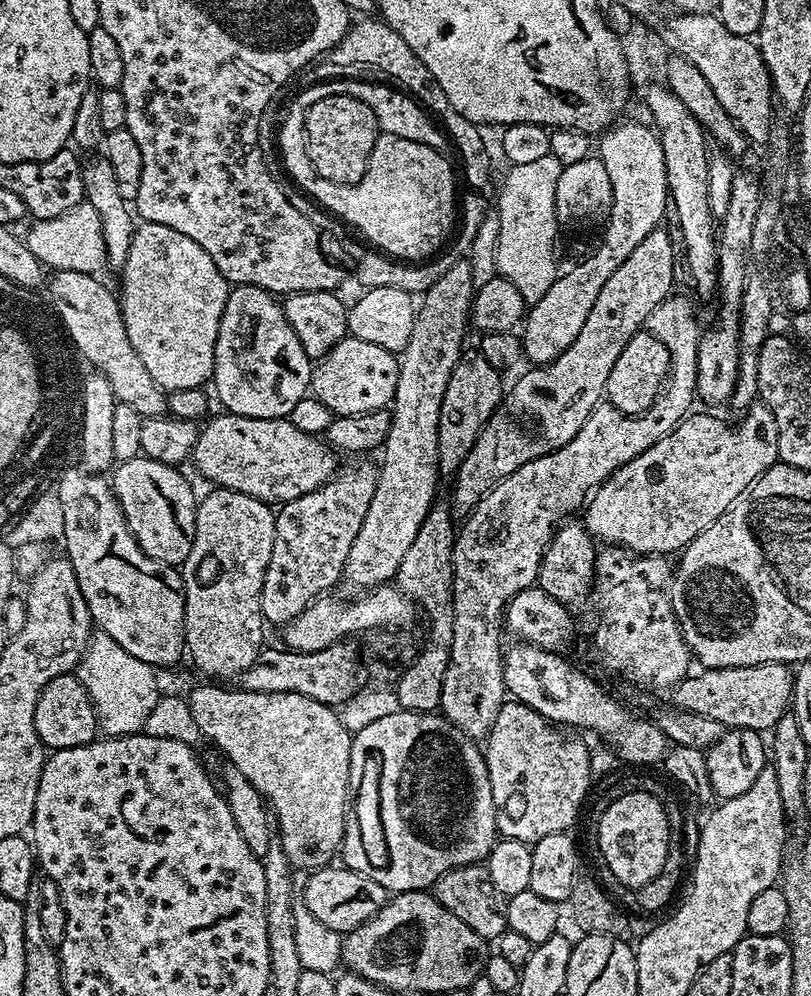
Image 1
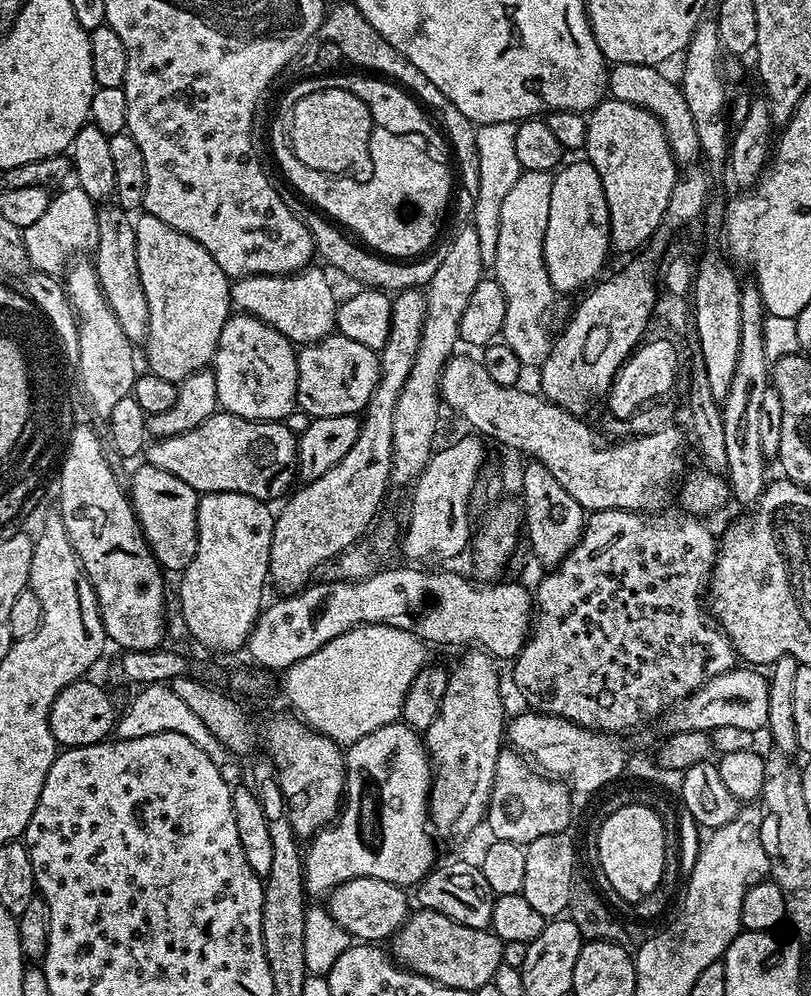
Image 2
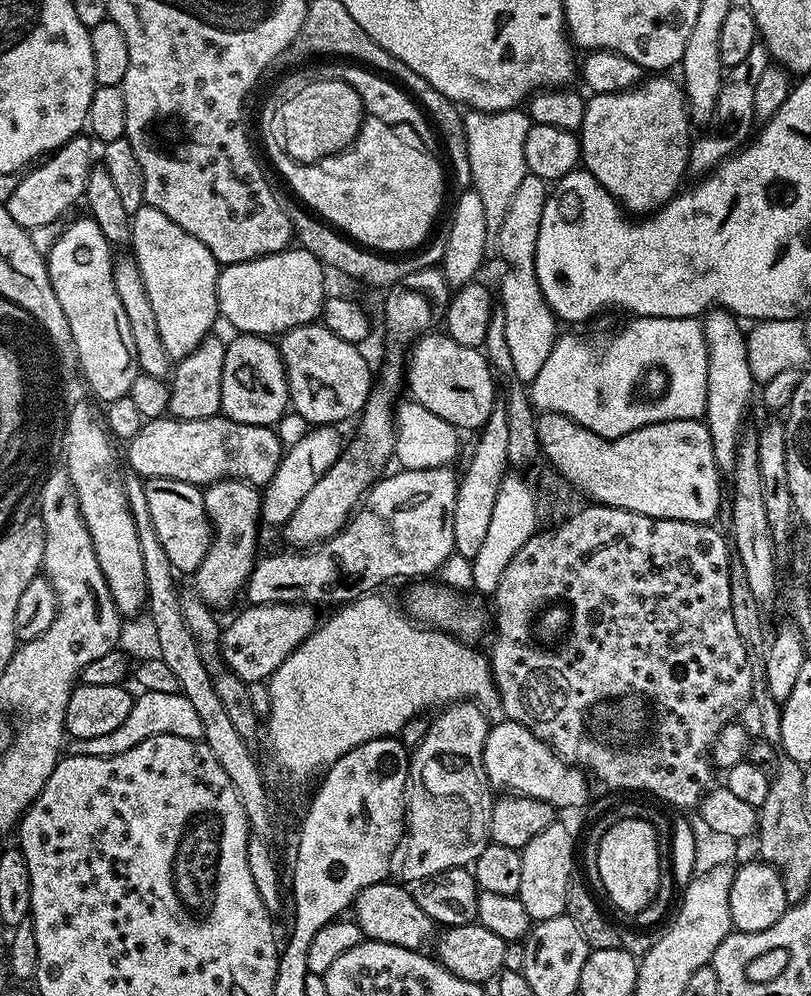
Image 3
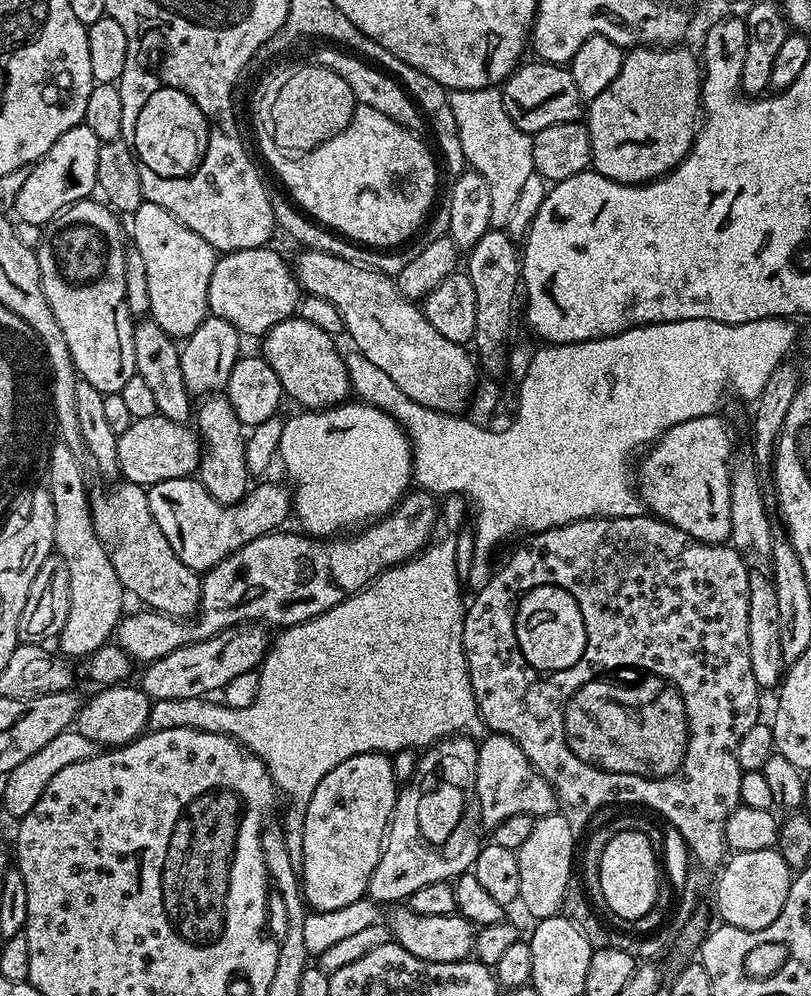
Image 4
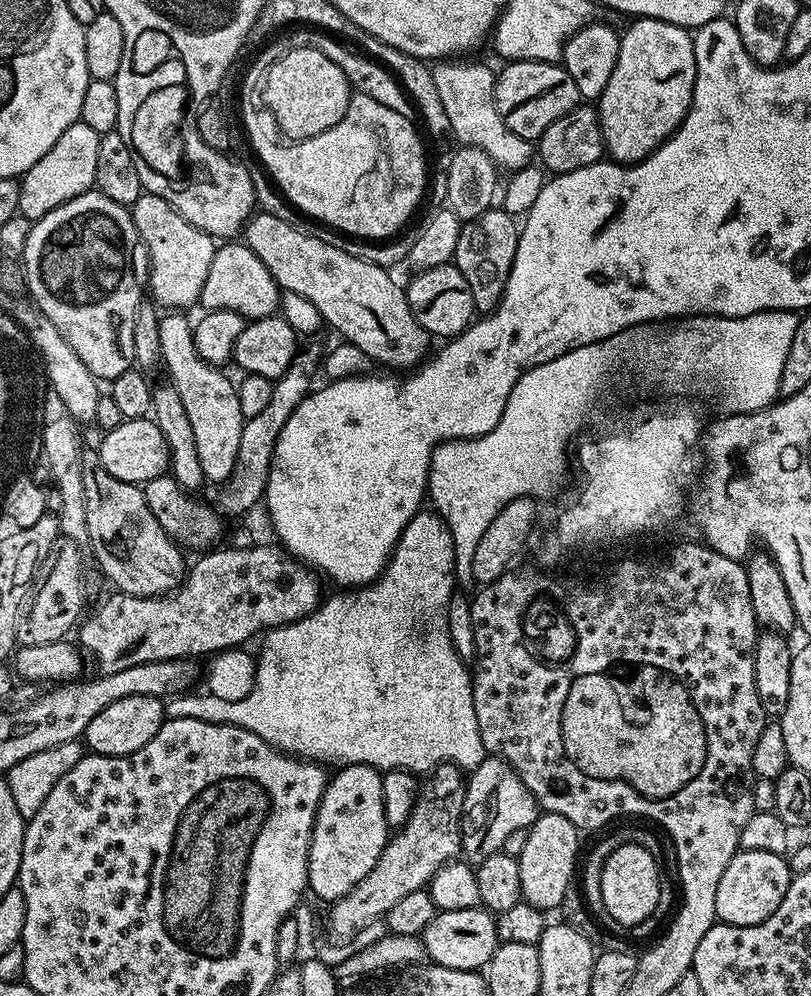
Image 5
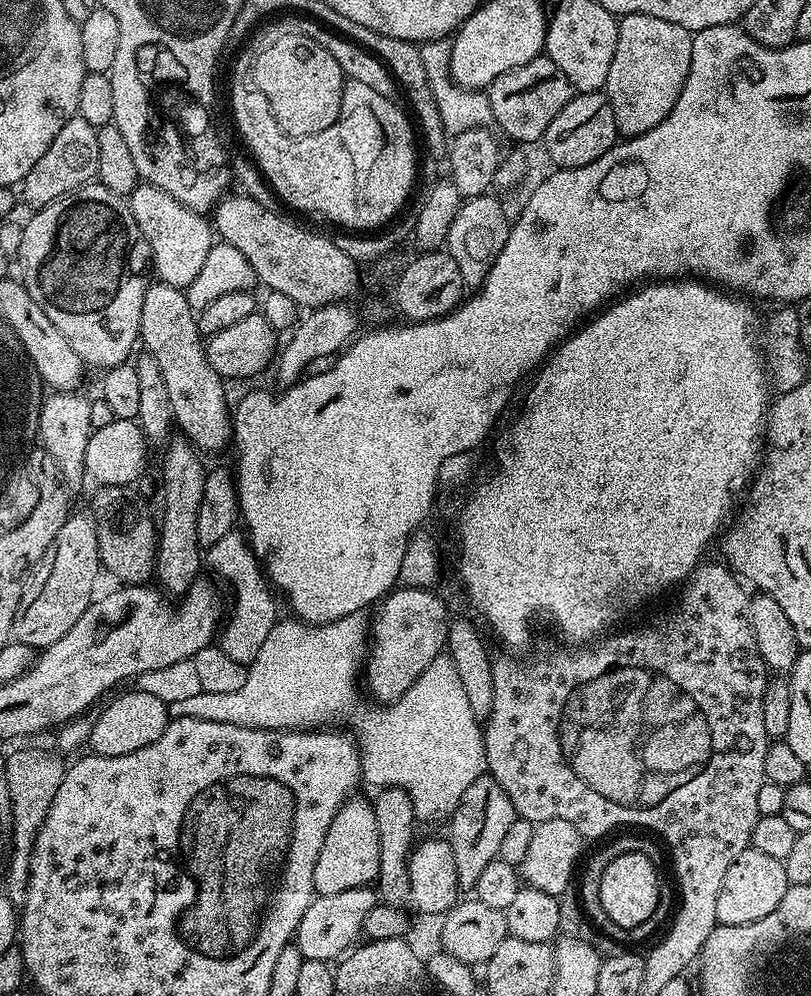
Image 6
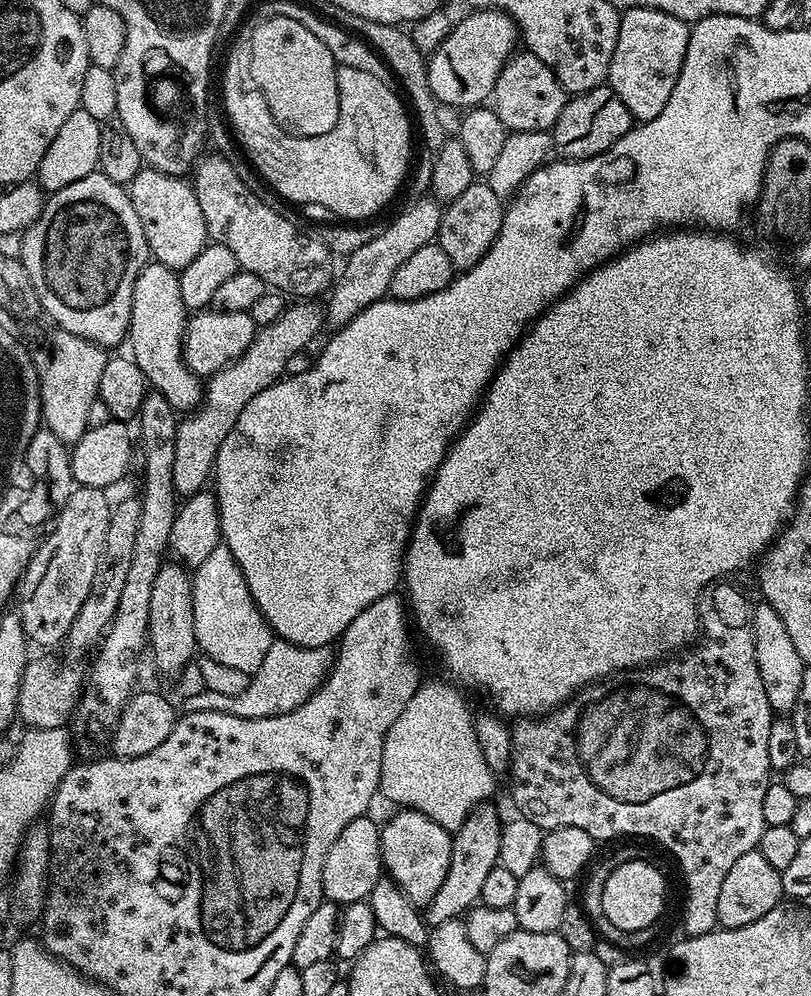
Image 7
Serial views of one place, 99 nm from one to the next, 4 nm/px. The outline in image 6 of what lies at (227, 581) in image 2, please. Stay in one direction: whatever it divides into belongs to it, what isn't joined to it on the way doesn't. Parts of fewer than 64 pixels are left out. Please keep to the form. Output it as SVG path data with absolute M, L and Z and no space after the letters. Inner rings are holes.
M159 282L149 283L145 287L138 340L141 345L144 344L143 347L152 355L154 362L158 362L158 370L162 374L162 382L170 398L175 427L183 433L188 443L204 454L216 452L219 448L226 447L227 444L229 447L234 436L234 420L230 415L230 404L228 408L228 396L224 393L226 384L210 366L205 345L202 343L197 313L192 311L192 307L188 305L187 295L181 289Z

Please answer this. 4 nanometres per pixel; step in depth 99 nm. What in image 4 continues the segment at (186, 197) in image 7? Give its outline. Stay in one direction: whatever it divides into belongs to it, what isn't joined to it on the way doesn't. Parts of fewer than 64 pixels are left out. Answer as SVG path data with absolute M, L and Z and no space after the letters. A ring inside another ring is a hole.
M140 204L138 210L131 213L130 220L131 243L142 254L143 265L146 266L151 319L174 338L186 338L194 334L204 317L209 315L208 291L210 274L214 274L218 259L216 249L206 242L206 238L198 238L194 230L178 222L174 214L162 210L162 206L157 204Z

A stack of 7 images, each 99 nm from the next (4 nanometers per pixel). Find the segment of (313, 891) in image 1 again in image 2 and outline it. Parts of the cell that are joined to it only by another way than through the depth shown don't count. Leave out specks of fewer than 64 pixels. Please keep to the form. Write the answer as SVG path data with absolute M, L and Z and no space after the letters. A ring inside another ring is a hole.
M354 878L342 882L333 892L328 893L326 907L330 918L334 918L342 930L350 933L353 941L387 941L410 915L410 896L404 892L407 891L401 885L382 882L382 878Z

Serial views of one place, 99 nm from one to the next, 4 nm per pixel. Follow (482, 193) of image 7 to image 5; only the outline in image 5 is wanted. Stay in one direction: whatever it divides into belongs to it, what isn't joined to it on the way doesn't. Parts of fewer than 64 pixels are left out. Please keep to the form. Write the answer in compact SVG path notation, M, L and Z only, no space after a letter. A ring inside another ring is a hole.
M500 206L489 208L478 218L467 221L461 227L454 263L462 278L466 278L466 286L470 286L477 313L487 314L498 306L508 281L510 266L514 266L519 237L517 217L511 216Z

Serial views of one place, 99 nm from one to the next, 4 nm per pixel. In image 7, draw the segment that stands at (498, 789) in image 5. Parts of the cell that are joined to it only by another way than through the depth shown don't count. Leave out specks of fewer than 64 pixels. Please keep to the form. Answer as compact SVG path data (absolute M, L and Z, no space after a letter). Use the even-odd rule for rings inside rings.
M488 802L477 804L469 812L466 822L462 822L462 826L453 835L450 870L446 870L442 887L426 906L426 920L429 925L435 926L461 919L468 909L479 901L486 874L490 874L490 870L498 866L502 819L500 820L499 814L491 808L492 806Z

